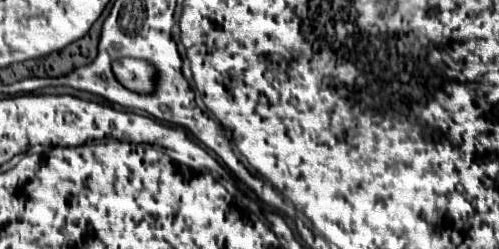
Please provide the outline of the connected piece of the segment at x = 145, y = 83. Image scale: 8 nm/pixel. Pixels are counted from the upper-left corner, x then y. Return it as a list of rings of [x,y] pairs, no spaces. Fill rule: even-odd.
[[[117,59],[113,63],[113,73],[117,79],[123,81],[125,87],[139,91],[139,93],[151,93],[153,91],[153,77],[155,71],[147,65],[147,61],[137,59]]]

